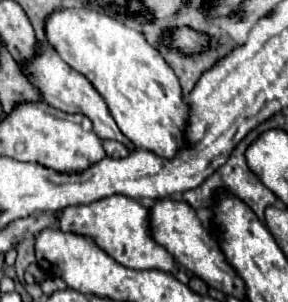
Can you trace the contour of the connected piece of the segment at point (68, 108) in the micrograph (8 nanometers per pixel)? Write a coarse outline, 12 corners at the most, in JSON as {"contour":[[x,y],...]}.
{"contour":[[37,44],[23,72],[43,100],[83,114],[101,140],[135,144],[115,124],[107,102],[55,48]]}

